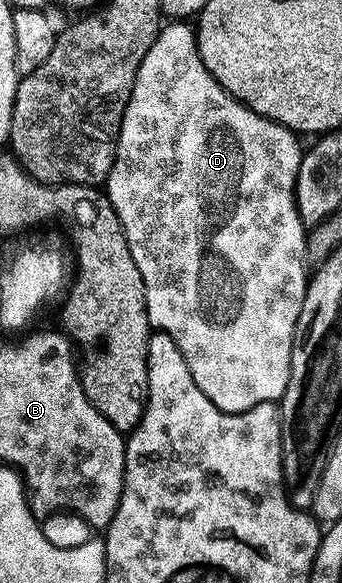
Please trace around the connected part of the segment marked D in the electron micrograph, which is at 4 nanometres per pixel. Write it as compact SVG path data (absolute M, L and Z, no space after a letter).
M171 22L162 29L156 44L149 50L148 57L141 63L136 89L133 90L132 101L124 110L124 114L125 122L121 126L117 158L105 185L105 195L111 199L117 218L121 218L129 250L133 250L133 262L137 262L141 278L145 278L147 313L152 329L156 333L168 336L179 347L193 374L193 382L197 382L205 398L209 398L209 402L213 402L213 406L217 406L223 412L241 414L262 404L282 401L289 386L295 331L301 318L301 310L305 306L309 283L309 229L303 223L295 201L295 187L305 155L305 148L299 145L300 137L285 126L249 110L219 85L217 78L213 78L213 74L205 70L205 62L201 62L199 53L196 29L187 22Z

